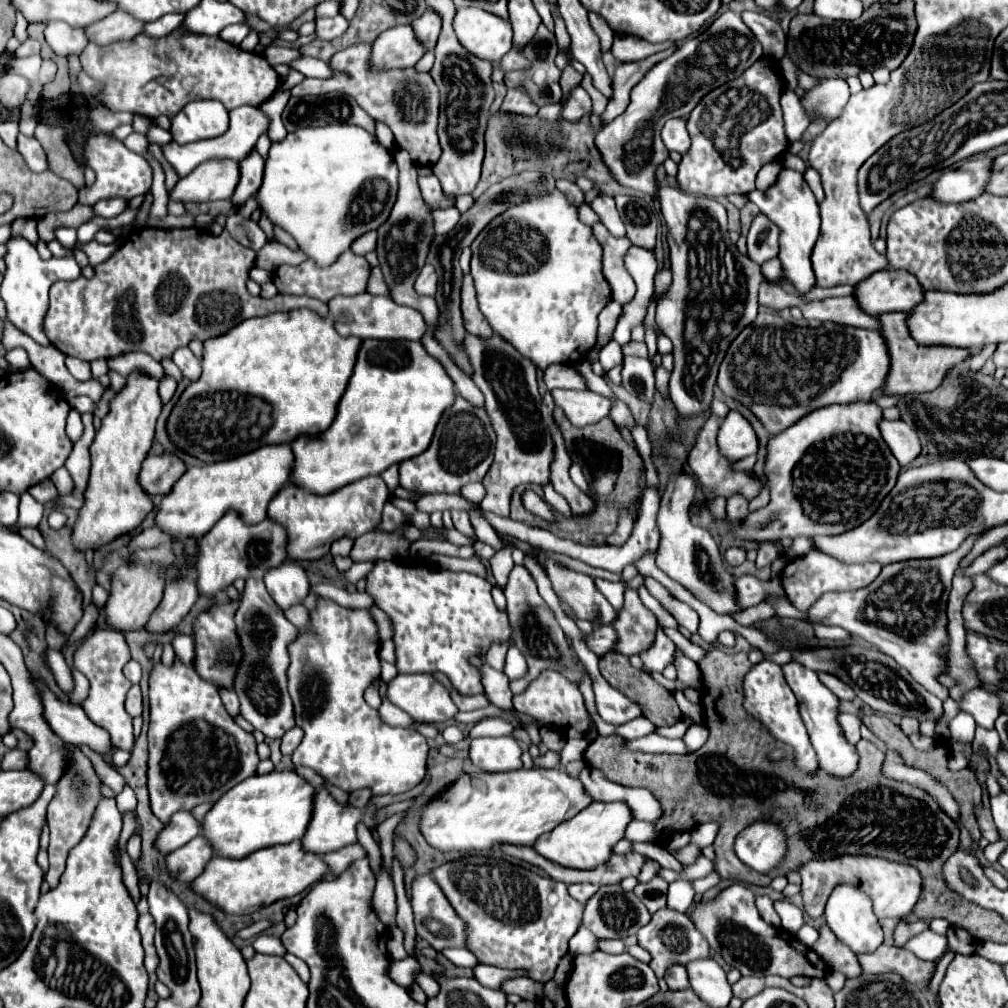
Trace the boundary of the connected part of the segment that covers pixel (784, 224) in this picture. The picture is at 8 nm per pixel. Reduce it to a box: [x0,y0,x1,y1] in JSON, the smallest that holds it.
[748,169,820,295]

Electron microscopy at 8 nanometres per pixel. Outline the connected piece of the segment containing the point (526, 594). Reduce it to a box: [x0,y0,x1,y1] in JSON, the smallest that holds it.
[502,565,588,693]

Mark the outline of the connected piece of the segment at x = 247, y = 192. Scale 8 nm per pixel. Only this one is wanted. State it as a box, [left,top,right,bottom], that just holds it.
[232,149,264,209]

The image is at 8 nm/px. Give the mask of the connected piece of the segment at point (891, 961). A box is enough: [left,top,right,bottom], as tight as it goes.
[856,945,934,987]

